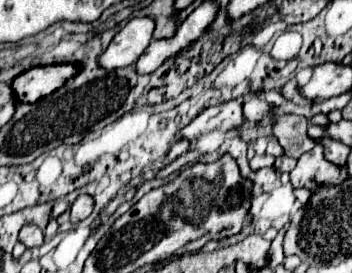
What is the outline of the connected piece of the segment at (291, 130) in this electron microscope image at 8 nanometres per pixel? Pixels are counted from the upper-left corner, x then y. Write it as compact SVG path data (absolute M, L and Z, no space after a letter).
M276 115L276 117L270 117L270 121L274 123L274 137L280 141L288 157L298 159L318 143L316 139L310 139L306 133L306 127L308 127L306 117Z

